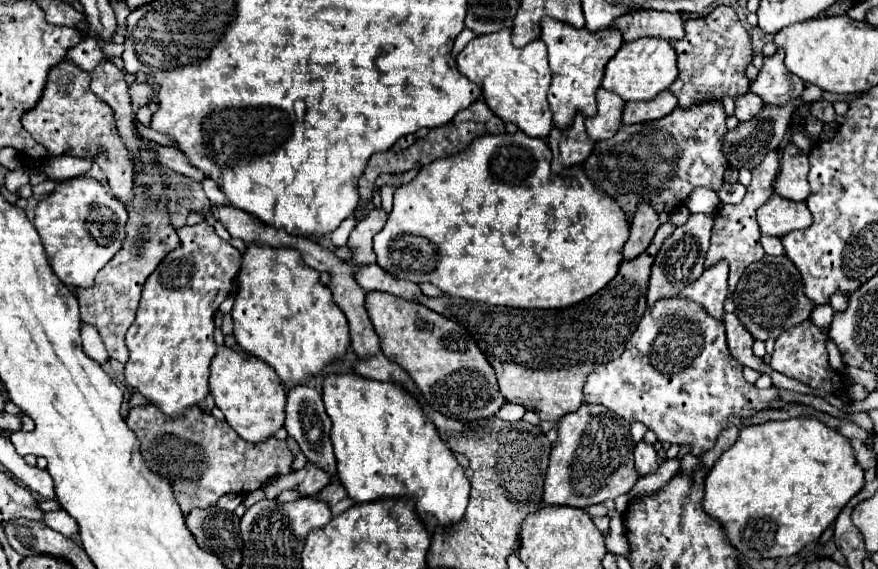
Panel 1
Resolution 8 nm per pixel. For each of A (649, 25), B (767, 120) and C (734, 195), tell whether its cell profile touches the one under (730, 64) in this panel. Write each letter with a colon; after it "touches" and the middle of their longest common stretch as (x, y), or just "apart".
A: touches (683, 31)
B: apart
C: apart

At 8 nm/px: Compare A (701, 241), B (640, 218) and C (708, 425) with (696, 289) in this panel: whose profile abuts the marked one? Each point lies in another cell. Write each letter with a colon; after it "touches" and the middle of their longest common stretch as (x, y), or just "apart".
A: touches (691, 281)
B: apart
C: touches (703, 307)

